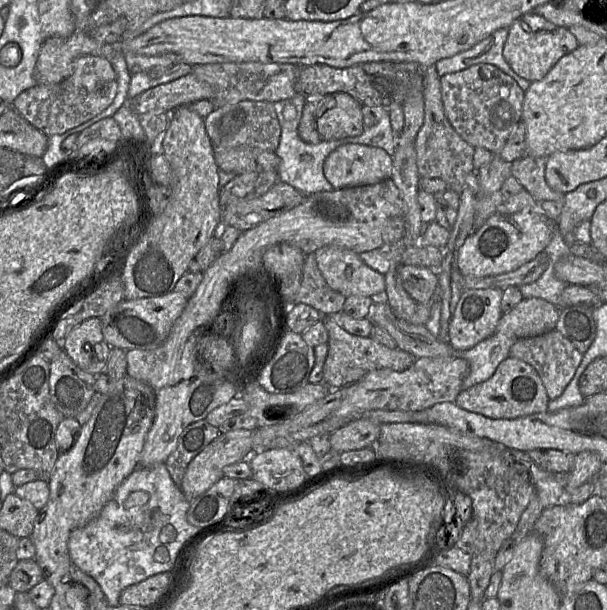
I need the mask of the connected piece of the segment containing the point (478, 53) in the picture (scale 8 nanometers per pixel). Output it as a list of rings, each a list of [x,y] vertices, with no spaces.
[[[500,28],[471,48],[451,57],[437,61],[434,66],[441,77],[449,73],[462,71],[470,66],[487,63],[497,66],[512,77],[525,92],[531,82],[520,77],[508,65],[503,57],[503,46],[508,36],[508,28]]]

